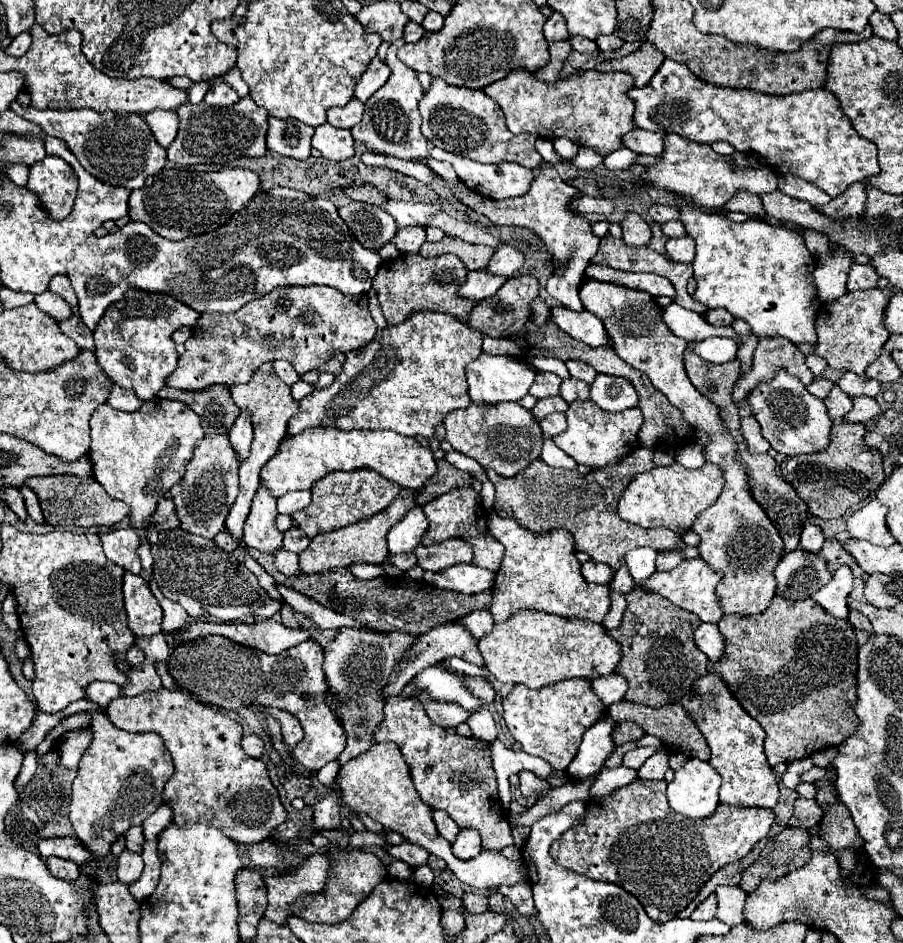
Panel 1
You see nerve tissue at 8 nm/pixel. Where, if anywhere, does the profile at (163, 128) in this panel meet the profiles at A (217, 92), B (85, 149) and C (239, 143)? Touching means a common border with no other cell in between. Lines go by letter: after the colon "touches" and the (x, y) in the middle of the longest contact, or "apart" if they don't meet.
A: apart
B: touches (152, 134)
C: touches (177, 129)

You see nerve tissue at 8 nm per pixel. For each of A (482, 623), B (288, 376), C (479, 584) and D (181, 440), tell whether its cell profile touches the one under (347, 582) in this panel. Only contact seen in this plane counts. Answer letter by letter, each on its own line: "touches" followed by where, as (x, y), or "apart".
A: touches (473, 611)
B: apart
C: touches (454, 590)
D: apart

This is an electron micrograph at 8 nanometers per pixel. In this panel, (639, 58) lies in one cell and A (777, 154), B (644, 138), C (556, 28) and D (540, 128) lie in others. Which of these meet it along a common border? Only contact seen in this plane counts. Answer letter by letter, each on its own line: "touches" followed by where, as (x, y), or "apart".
A: touches (652, 76)
B: apart
C: apart
D: touches (618, 71)

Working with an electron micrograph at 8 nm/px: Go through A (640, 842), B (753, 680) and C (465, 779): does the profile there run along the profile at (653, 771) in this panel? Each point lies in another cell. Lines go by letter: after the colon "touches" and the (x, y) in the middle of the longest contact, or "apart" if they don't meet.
A: touches (649, 779)
B: apart
C: apart

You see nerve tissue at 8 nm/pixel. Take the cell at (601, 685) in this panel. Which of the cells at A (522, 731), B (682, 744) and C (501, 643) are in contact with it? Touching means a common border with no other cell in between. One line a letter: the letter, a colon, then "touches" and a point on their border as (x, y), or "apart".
A: touches (597, 695)
B: touches (614, 702)
C: touches (602, 675)

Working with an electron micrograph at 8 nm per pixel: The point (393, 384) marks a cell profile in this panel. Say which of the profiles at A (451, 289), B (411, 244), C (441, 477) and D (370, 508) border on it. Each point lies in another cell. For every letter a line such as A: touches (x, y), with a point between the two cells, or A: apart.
A: touches (430, 311)
B: apart
C: apart
D: apart

